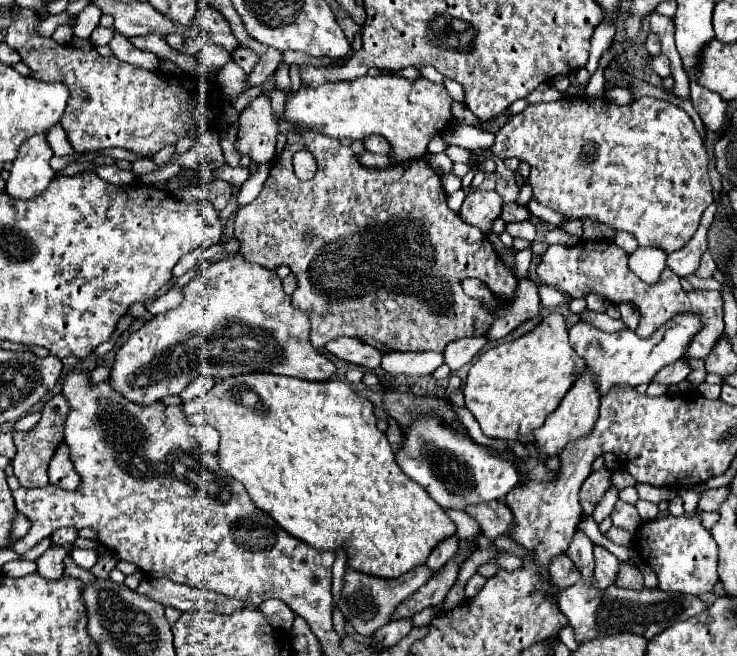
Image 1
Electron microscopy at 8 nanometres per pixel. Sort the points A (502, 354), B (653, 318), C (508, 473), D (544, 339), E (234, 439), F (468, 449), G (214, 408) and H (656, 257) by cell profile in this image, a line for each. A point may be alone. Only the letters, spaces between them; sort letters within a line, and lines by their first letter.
A D
B
C F
E G
H

